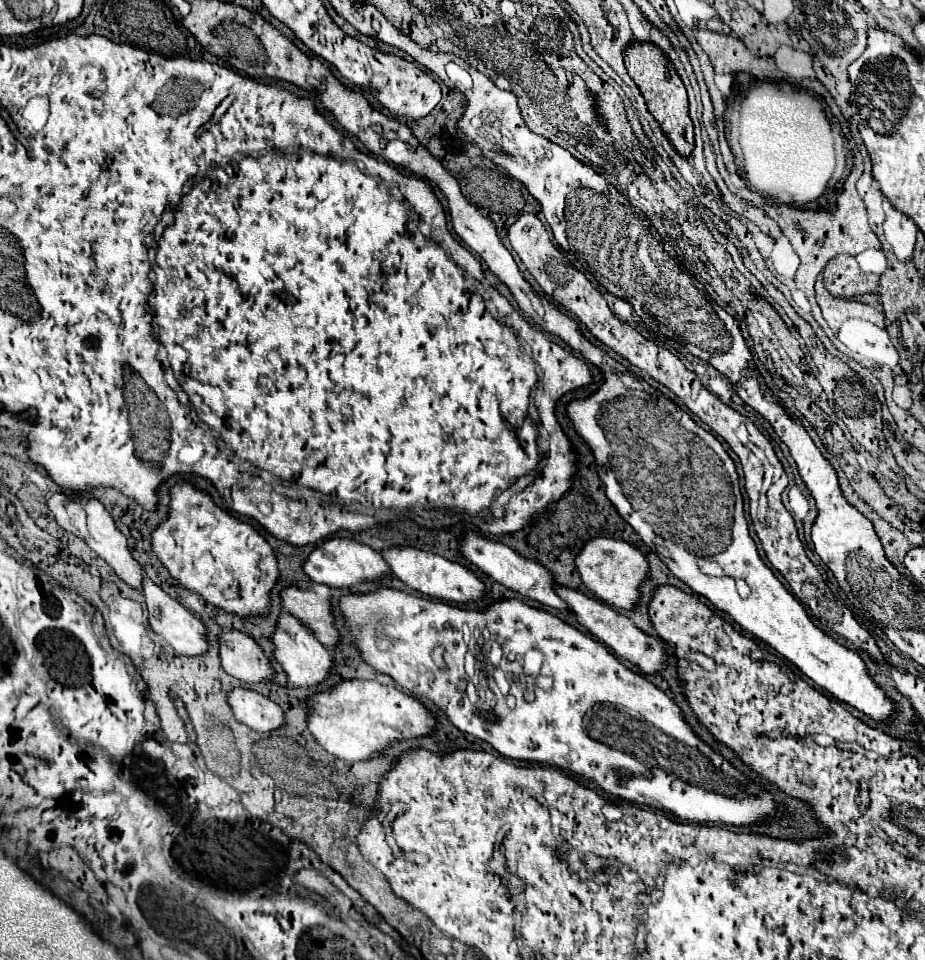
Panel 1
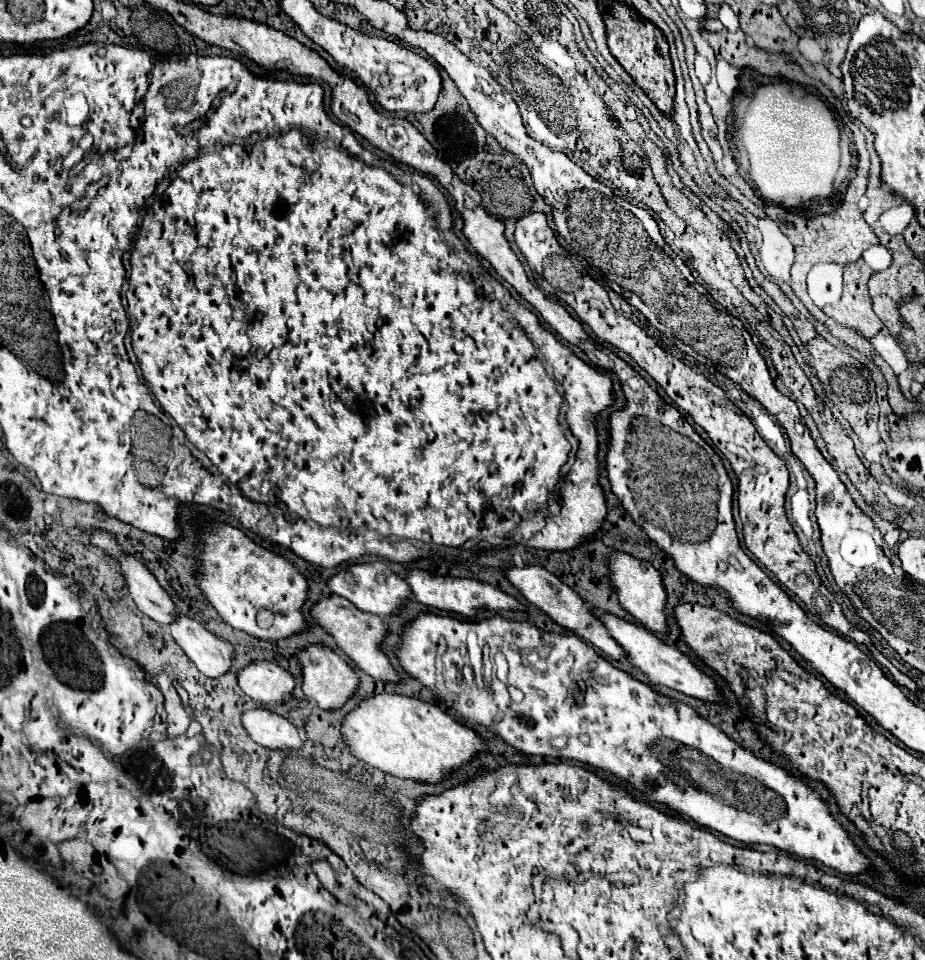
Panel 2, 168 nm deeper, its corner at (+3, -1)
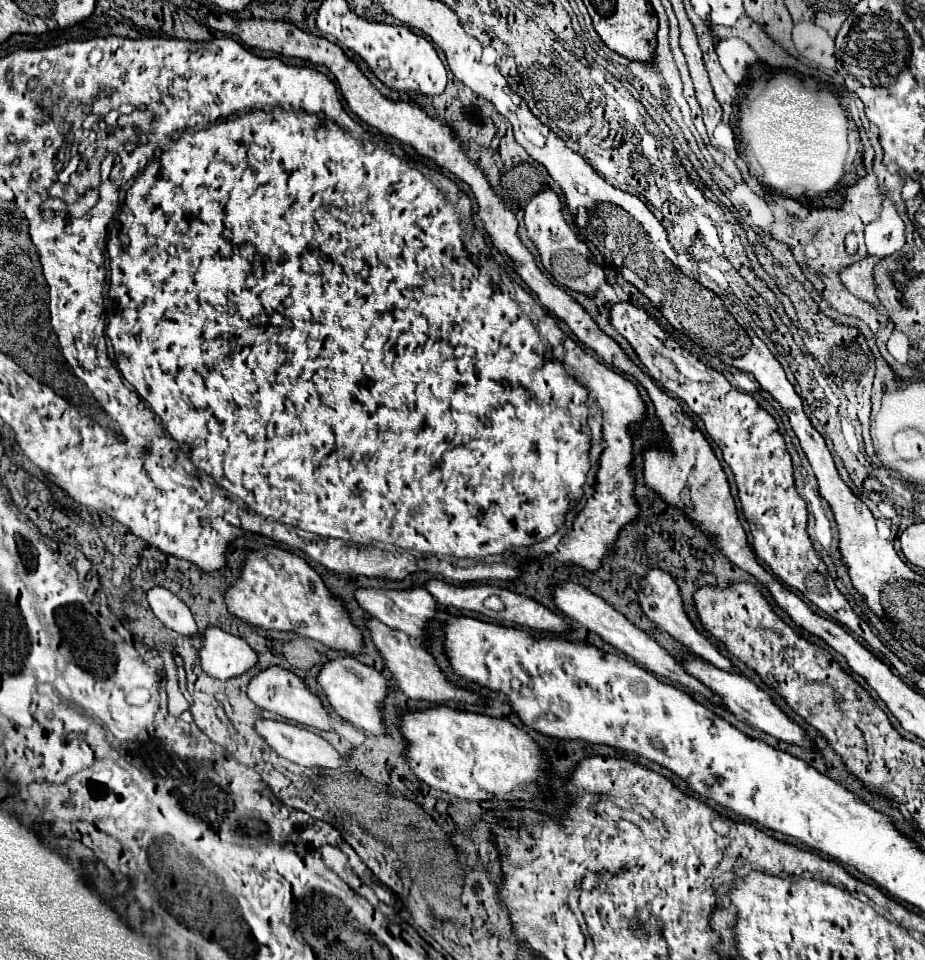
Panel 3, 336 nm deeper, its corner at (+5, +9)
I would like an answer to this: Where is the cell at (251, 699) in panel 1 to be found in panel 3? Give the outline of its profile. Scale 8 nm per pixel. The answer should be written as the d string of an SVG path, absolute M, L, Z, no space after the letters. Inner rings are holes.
M258 719L254 729L278 755L290 759L292 763L322 769L336 769L340 765L340 755L336 749L332 749L320 735L304 729L302 725Z

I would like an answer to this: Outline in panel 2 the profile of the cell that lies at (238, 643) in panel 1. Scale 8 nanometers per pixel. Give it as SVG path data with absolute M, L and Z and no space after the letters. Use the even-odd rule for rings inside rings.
M252 661L238 675L240 689L256 703L264 707L280 705L294 691L294 677L270 661Z

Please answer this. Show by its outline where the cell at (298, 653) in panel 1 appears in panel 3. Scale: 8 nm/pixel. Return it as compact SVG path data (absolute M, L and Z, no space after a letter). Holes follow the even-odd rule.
M346 655L346 657L338 657L338 659L324 663L318 673L316 683L324 691L330 709L334 713L338 713L342 719L348 719L350 723L364 729L366 733L374 733L374 735L384 733L378 707L380 707L384 695L388 693L388 681L376 669Z

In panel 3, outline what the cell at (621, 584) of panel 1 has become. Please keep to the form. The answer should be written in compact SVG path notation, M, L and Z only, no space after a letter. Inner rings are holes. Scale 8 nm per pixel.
M654 567L654 569L650 569L650 573L646 573L646 577L640 581L638 601L640 601L640 607L642 607L644 615L646 615L652 623L656 623L658 627L662 627L666 633L670 633L676 641L680 641L688 651L700 655L702 659L706 659L708 663L716 665L718 669L724 669L724 671L730 671L730 669L732 669L732 663L730 663L704 635L700 635L700 633L694 629L694 625L690 623L690 619L688 619L686 613L684 613L678 585L674 583L674 579L672 579L666 571Z

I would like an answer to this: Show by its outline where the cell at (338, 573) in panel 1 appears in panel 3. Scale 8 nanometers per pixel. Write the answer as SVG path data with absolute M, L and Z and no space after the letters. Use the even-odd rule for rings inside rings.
M358 587L354 593L358 605L378 621L386 623L392 629L400 629L410 637L424 635L426 623L434 617L436 601L424 587L408 587L408 589L366 589Z

